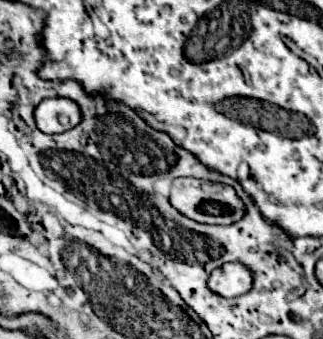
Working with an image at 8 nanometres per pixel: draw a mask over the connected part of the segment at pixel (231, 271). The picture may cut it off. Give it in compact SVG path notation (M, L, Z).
M224 263L208 277L208 289L220 297L238 297L250 291L252 273L240 263Z

